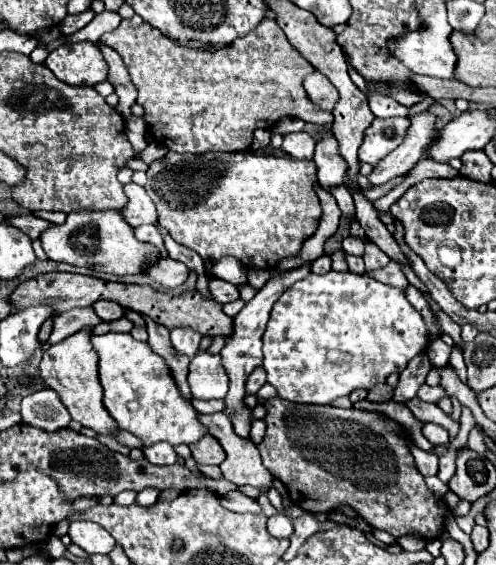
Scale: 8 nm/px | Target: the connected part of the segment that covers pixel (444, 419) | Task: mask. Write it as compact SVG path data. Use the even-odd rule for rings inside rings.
M417 396L405 404L413 416L419 420L419 422L435 422L435 424L441 424L442 427L446 428L451 432L451 438L459 431L459 424L455 424L450 416L441 412L441 408L437 408L437 404L429 404L429 402L423 402L419 400Z

